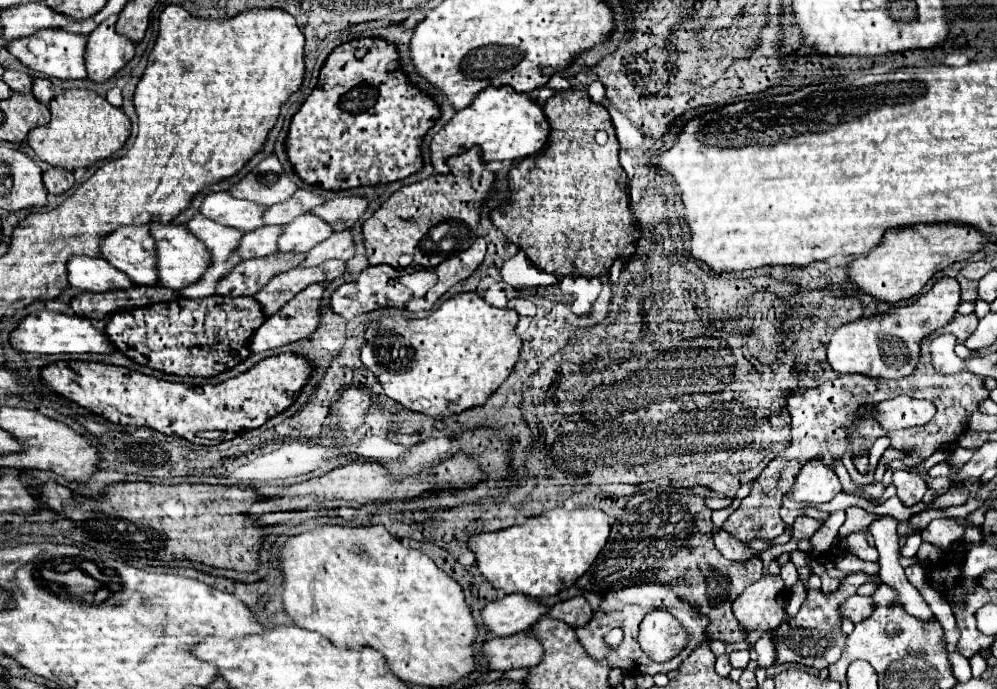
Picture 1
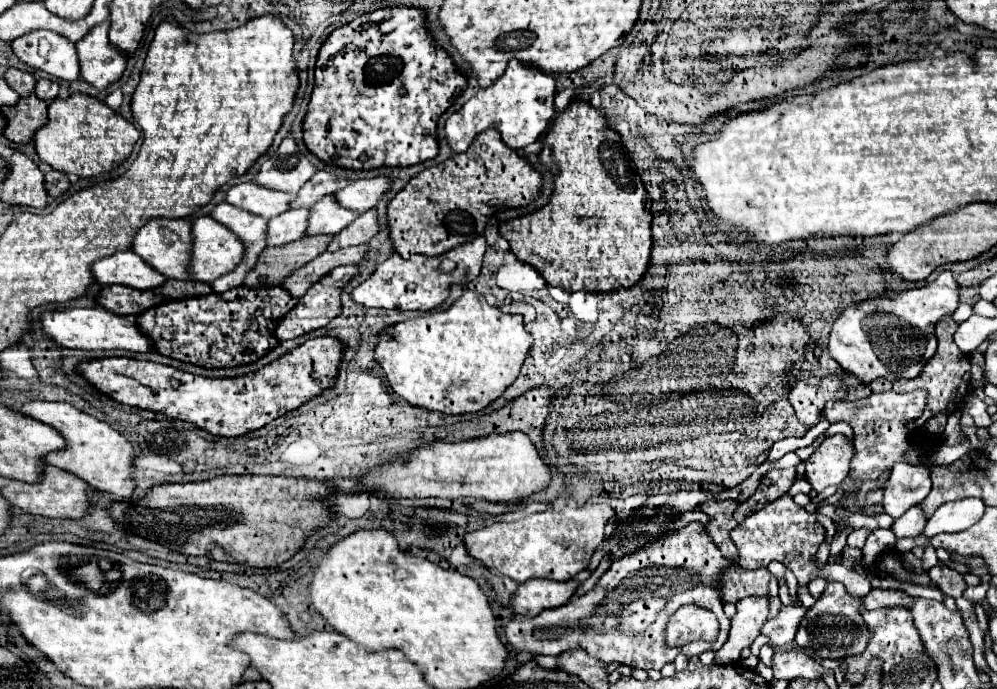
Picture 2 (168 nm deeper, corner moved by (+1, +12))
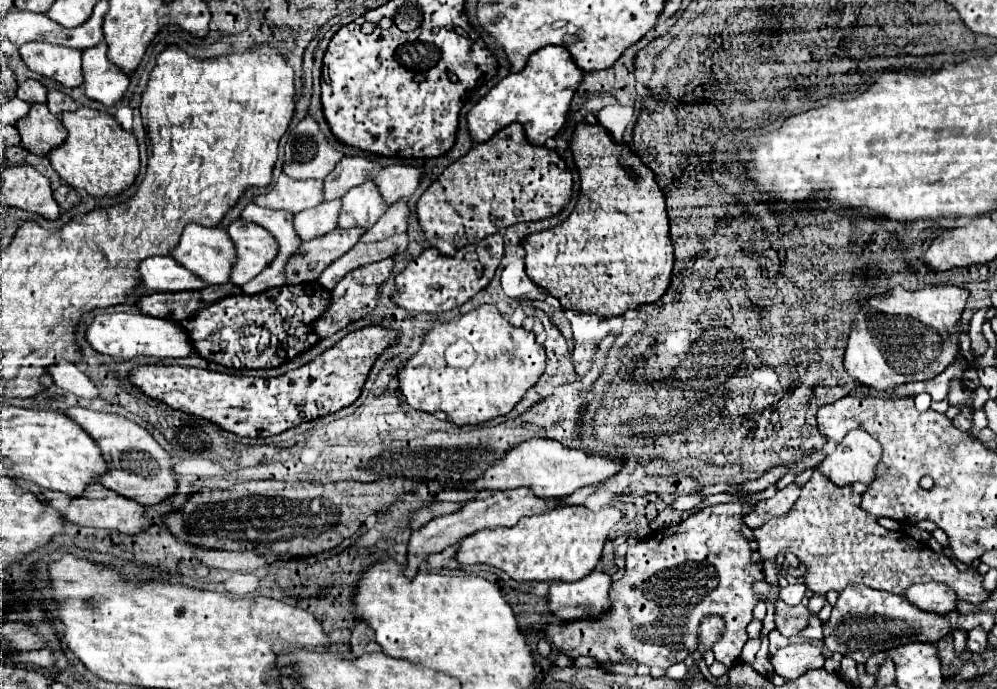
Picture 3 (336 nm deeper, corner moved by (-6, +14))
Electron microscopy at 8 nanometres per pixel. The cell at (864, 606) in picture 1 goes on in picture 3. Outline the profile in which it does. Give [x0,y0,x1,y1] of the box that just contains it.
[903,582,957,614]

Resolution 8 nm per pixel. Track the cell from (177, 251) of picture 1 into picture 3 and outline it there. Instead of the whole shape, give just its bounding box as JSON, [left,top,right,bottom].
[225,220,277,286]

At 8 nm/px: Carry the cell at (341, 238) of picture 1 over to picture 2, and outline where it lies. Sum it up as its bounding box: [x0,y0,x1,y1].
[330,208,380,250]

